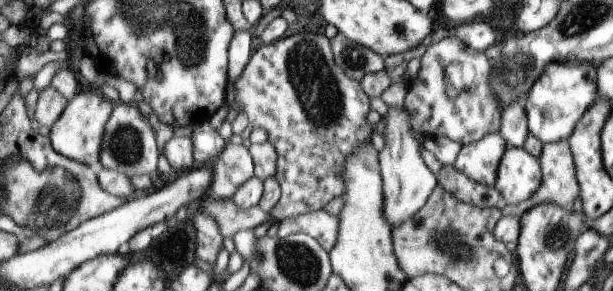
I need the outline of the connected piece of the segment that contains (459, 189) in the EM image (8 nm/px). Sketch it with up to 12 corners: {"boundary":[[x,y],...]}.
{"boundary":[[444,164],[437,186],[462,202],[482,208],[501,207],[493,186],[470,180]]}

